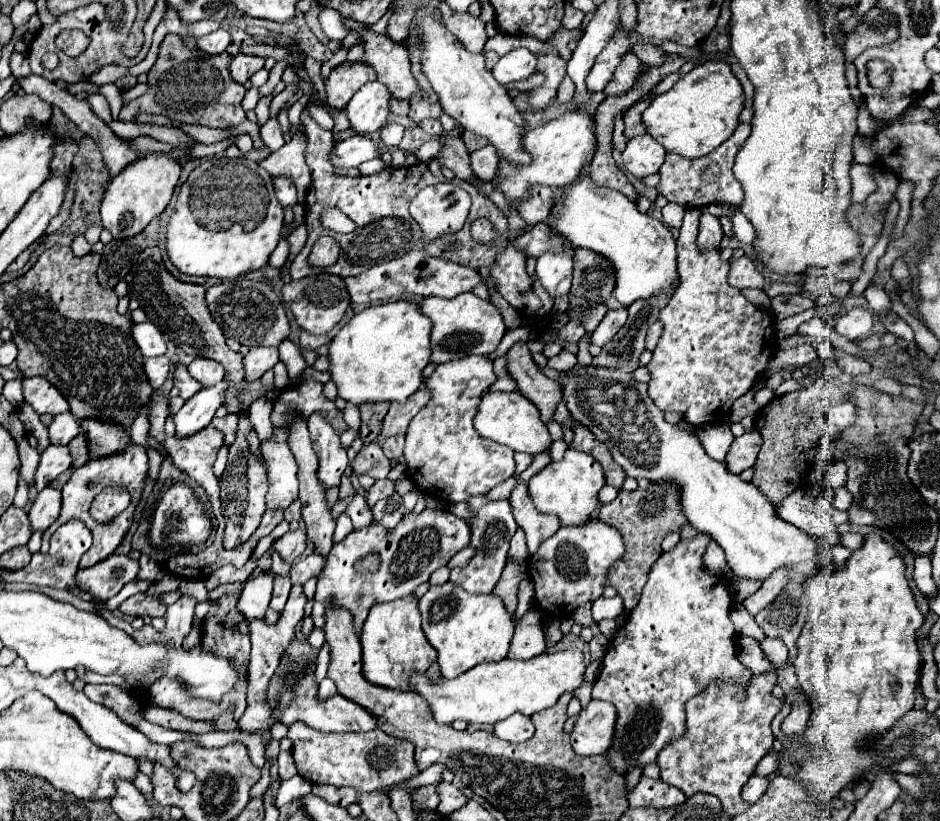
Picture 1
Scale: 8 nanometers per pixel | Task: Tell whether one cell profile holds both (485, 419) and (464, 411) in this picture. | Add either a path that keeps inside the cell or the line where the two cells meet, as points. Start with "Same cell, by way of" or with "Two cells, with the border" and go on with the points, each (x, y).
Two cells, with the border (488, 391), (483, 393), (474, 418), (474, 428), (480, 436), (493, 440), (498, 444), (509, 446), (515, 451)

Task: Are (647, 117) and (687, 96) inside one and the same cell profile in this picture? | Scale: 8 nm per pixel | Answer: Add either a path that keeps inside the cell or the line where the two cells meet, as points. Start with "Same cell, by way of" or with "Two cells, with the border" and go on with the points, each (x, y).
Same cell, by way of (668, 108), (680, 103)

